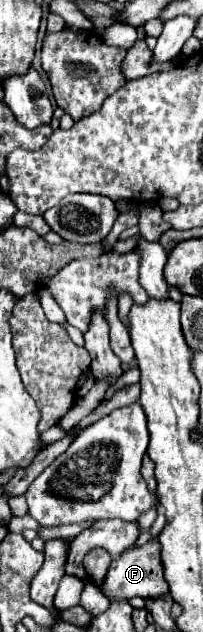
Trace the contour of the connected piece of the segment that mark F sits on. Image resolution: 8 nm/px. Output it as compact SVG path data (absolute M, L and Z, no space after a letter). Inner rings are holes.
M150 540L142 546L132 546L126 552L122 552L110 564L110 570L108 570L100 590L108 598L126 598L126 600L134 598L134 596L150 600L150 598L160 598L160 596L168 594L168 582L164 580L164 566L160 564L160 542Z

